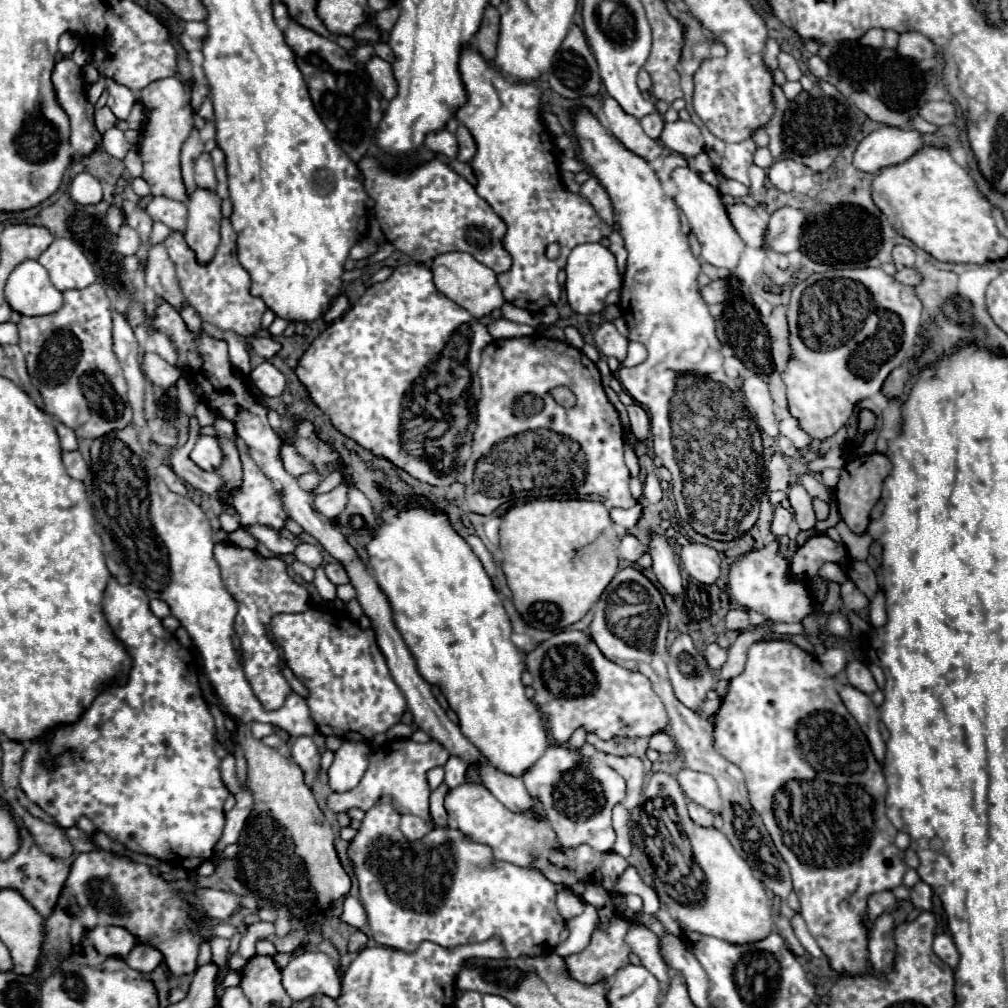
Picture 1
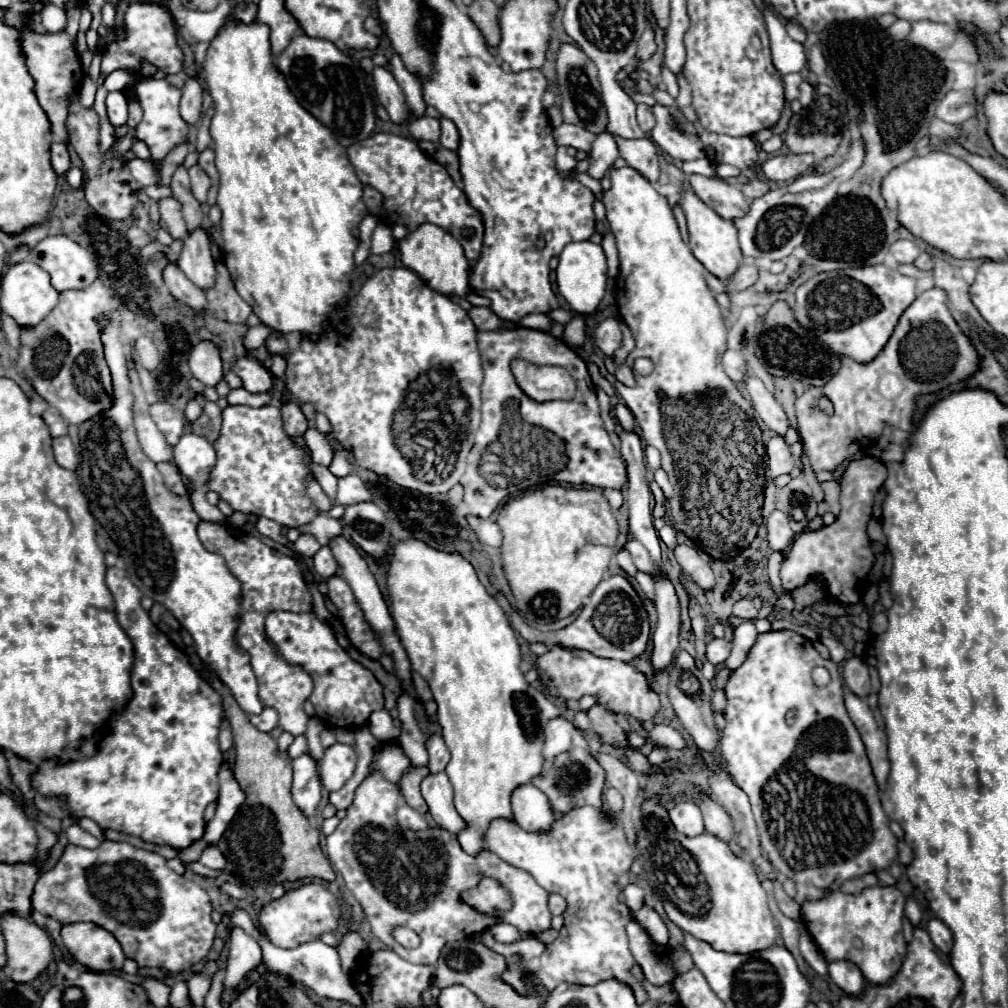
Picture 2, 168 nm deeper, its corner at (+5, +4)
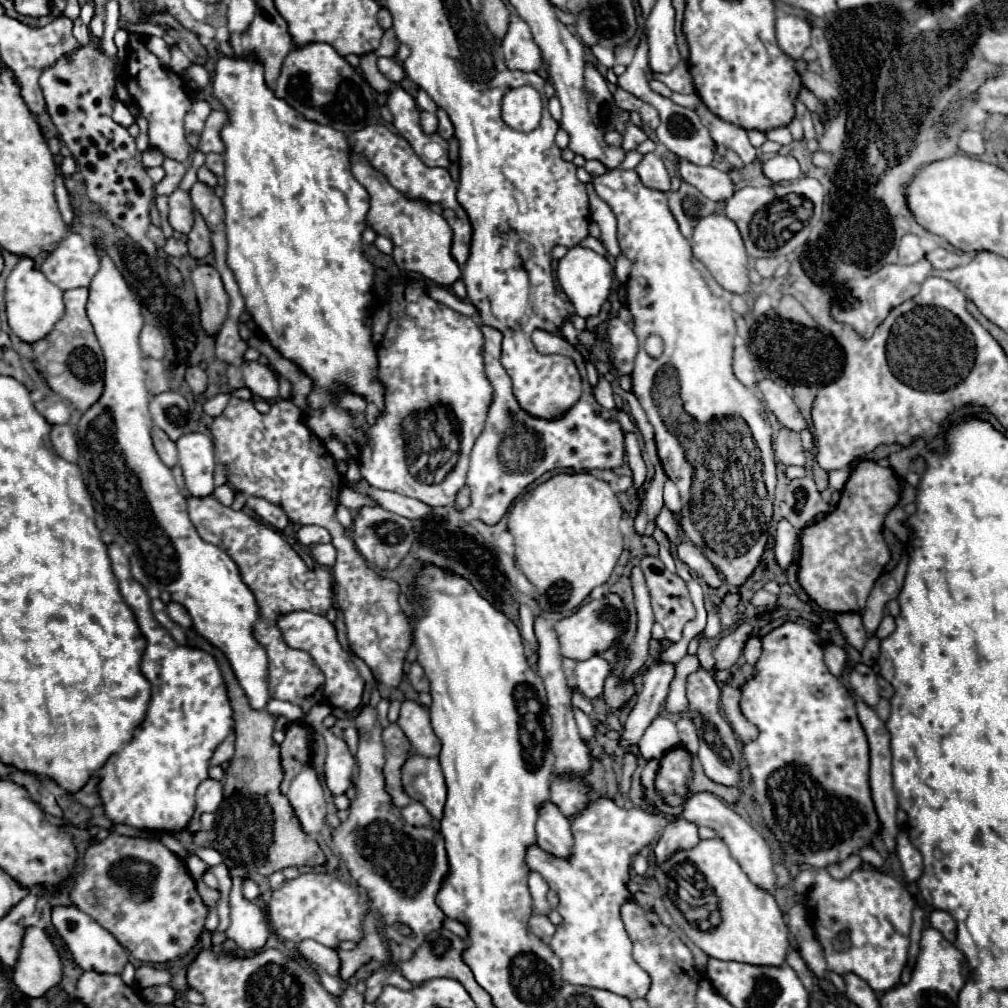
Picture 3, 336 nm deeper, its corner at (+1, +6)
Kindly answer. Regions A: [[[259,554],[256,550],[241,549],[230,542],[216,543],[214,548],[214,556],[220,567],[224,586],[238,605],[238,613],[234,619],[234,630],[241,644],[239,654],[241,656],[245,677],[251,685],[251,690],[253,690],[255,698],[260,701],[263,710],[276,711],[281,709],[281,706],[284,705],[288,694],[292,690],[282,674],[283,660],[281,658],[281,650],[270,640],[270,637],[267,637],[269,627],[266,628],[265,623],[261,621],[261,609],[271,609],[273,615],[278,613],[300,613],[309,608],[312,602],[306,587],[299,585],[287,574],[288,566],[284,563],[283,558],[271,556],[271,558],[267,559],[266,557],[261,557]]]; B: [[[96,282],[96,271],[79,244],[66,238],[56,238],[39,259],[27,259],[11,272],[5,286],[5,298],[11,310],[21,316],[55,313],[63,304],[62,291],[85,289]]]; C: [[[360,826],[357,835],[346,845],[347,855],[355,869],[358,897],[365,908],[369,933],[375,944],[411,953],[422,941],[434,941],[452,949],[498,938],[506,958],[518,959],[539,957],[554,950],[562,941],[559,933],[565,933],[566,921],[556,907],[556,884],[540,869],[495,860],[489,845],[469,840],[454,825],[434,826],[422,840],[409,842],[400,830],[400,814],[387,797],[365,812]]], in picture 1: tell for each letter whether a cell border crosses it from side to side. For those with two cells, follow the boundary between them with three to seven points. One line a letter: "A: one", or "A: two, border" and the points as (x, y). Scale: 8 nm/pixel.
A: one
B: two, border (35, 260), (46, 270), (50, 281), (61, 291)
C: one

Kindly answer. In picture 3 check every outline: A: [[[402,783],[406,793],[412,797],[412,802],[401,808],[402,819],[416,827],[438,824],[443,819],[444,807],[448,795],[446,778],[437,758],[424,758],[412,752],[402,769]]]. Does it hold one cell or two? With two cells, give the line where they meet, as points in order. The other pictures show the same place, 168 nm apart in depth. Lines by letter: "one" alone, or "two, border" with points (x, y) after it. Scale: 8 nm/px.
A: two, border (413, 800), (423, 804), (434, 822)

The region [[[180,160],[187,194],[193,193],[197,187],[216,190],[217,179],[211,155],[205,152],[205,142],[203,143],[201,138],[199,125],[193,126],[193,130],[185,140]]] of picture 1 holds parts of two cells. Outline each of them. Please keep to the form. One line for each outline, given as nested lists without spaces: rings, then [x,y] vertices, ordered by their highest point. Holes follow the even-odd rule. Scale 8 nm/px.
[[[196,124],[185,140],[180,154],[182,177],[187,194],[193,193],[197,188],[194,181],[194,164],[197,157],[200,157],[203,152],[205,152],[205,142],[203,143],[200,127]]]
[[[207,152],[201,153],[200,157],[195,160],[194,181],[197,187],[203,189],[216,190],[217,188],[217,179],[215,178],[211,155]]]

